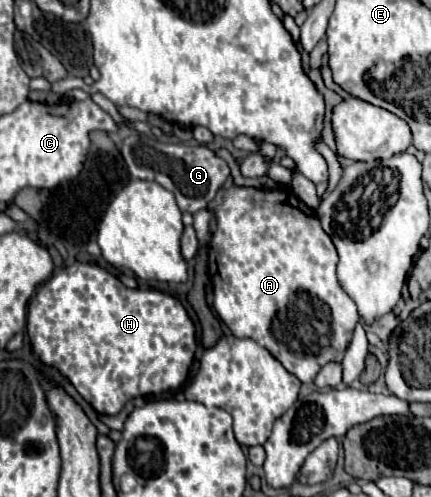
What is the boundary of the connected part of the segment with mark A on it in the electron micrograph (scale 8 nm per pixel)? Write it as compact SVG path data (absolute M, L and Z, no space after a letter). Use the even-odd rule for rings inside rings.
M231 186L229 190L221 188L217 192L217 198L207 208L213 210L215 216L217 216L217 230L213 232L213 238L209 242L209 274L211 274L211 280L213 280L213 294L215 294L213 308L219 314L219 318L229 326L229 330L233 332L233 336L255 340L259 346L267 348L273 358L277 358L291 374L295 374L305 384L313 382L315 376L317 376L317 372L325 364L329 364L329 362L341 362L343 354L345 354L345 350L347 350L347 346L351 342L355 324L359 322L359 314L357 314L357 308L355 308L353 300L339 286L339 280L337 280L337 274L335 274L337 260L339 260L337 258L337 250L335 250L331 238L321 228L321 224L319 224L317 216L313 214L313 210L307 208L289 190L283 190L283 188L279 188L279 190L255 190L255 188L239 188L239 186Z

